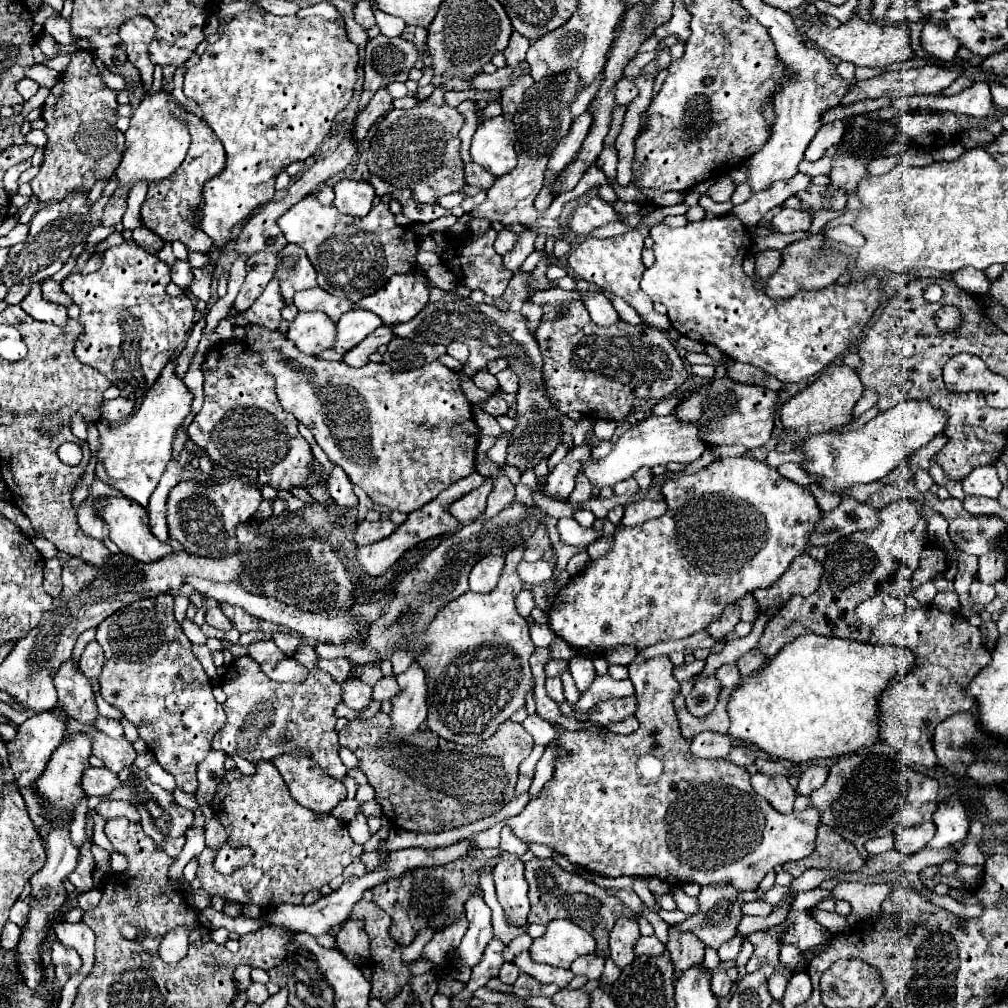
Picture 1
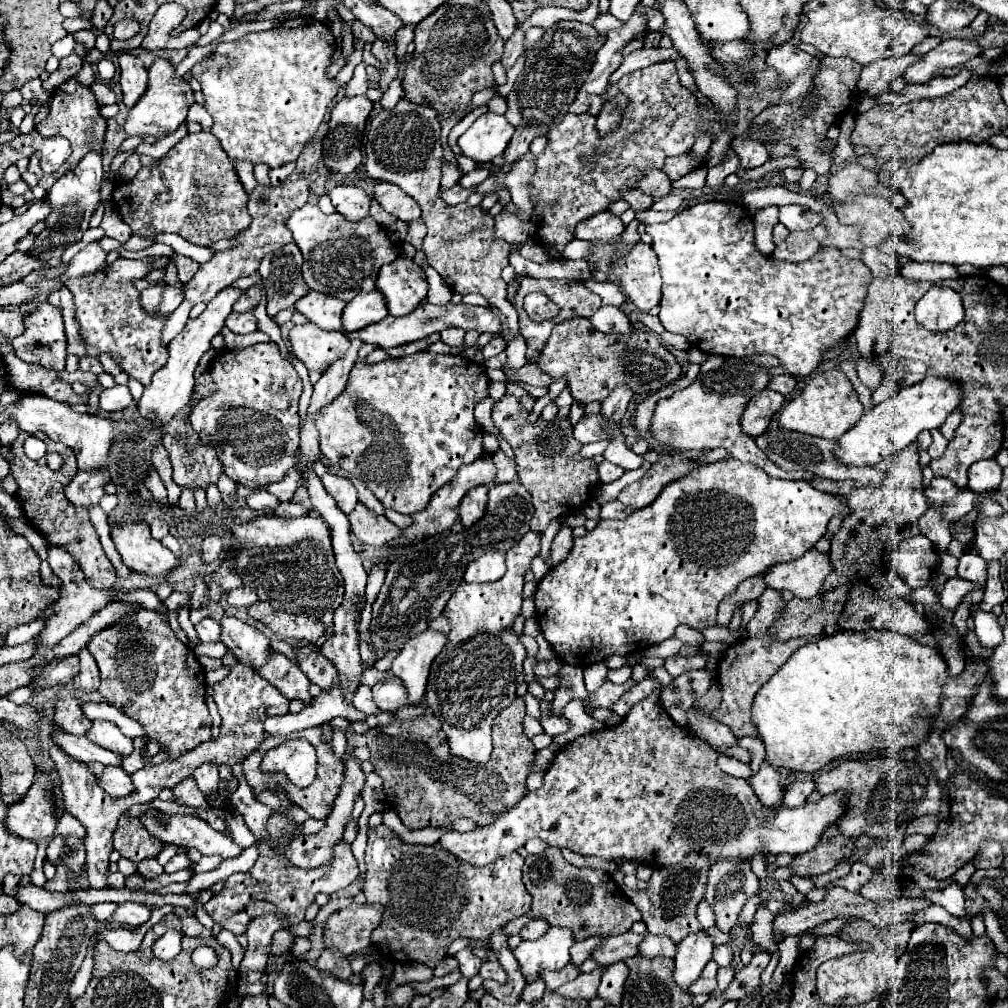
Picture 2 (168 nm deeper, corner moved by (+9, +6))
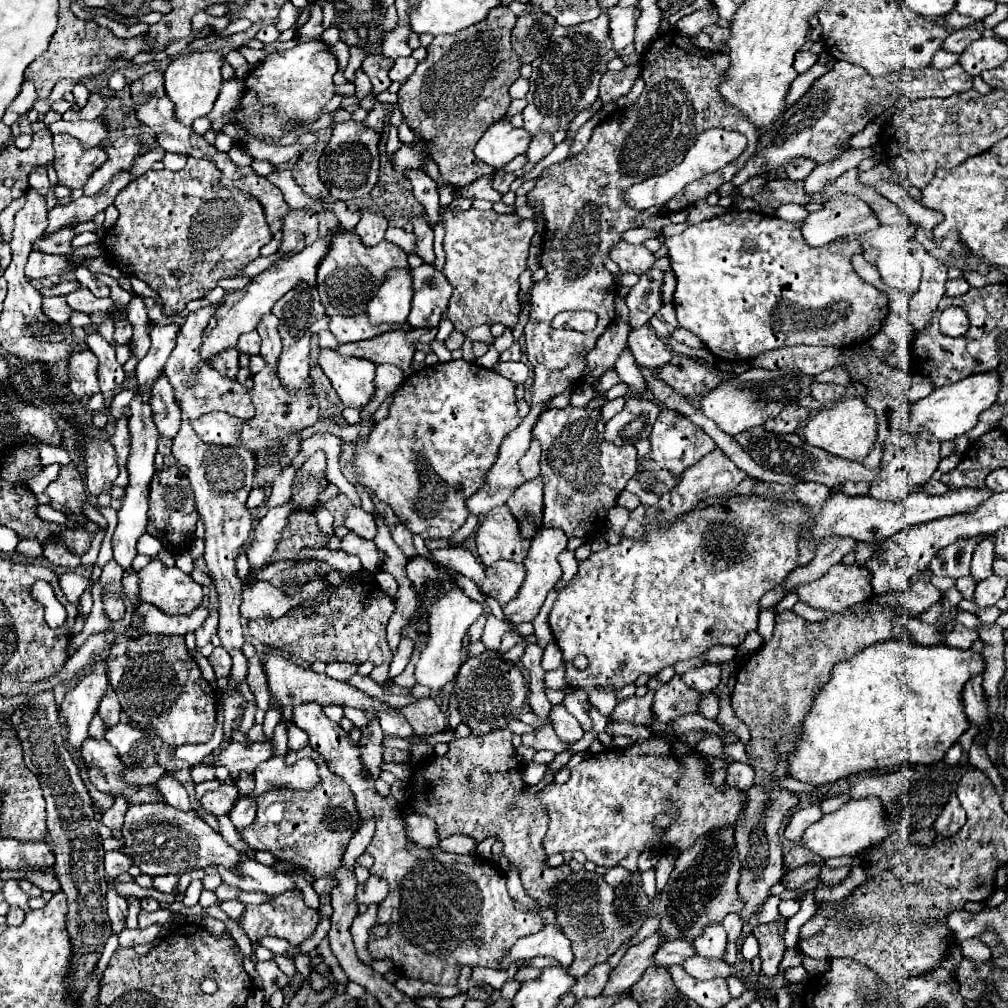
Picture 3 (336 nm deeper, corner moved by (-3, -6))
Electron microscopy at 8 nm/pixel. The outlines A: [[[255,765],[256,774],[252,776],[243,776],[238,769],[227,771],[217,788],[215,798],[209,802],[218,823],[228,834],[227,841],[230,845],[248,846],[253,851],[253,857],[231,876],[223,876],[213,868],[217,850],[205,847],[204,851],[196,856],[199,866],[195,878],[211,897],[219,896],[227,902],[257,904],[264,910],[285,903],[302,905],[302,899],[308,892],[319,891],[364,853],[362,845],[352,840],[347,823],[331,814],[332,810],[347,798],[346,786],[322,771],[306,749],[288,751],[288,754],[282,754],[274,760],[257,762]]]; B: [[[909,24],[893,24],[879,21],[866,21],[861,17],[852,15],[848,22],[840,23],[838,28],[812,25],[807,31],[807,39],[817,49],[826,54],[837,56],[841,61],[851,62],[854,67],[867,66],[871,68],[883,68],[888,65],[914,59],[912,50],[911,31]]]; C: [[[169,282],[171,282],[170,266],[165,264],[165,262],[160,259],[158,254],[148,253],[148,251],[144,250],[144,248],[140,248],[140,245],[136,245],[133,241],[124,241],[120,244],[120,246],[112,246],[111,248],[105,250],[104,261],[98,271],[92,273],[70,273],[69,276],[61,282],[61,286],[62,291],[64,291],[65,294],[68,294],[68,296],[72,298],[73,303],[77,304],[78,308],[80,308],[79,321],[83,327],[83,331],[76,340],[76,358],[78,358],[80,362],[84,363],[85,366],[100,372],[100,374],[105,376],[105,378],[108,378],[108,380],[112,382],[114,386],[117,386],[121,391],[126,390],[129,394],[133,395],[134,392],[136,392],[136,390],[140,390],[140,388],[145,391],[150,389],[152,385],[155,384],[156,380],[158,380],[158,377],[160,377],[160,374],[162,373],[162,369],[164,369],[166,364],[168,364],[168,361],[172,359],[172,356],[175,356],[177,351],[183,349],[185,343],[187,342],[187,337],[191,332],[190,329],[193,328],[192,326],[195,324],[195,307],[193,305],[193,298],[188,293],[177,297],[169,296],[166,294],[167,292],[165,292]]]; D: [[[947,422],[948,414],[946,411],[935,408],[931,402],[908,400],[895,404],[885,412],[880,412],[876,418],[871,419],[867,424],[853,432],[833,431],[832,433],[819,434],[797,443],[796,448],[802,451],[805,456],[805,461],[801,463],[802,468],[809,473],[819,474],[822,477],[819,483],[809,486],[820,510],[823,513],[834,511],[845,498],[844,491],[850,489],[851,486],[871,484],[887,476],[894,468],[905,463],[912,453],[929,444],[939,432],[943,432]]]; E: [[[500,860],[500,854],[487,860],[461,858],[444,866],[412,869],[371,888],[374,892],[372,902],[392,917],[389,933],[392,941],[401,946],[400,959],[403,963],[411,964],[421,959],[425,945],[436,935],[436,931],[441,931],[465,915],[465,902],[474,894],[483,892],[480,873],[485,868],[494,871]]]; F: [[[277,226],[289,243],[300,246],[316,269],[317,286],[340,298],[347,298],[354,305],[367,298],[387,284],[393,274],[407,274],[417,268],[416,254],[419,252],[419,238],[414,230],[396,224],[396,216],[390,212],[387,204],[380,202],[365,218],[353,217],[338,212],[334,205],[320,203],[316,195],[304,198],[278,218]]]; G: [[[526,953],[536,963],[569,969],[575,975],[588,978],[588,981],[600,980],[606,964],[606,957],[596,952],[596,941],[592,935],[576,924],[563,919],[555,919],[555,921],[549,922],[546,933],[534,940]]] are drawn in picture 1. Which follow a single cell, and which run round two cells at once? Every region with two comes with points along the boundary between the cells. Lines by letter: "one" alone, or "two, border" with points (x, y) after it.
A: two, border (271, 760), (271, 763), (286, 784), (289, 793), (300, 804), (317, 813), (330, 813)
B: one
C: one
D: two, border (818, 484), (831, 491), (843, 498)
E: two, border (436, 930), (431, 927), (422, 929), (407, 946), (403, 945), (401, 947)
F: one
G: two, border (595, 951), (580, 955), (569, 968)

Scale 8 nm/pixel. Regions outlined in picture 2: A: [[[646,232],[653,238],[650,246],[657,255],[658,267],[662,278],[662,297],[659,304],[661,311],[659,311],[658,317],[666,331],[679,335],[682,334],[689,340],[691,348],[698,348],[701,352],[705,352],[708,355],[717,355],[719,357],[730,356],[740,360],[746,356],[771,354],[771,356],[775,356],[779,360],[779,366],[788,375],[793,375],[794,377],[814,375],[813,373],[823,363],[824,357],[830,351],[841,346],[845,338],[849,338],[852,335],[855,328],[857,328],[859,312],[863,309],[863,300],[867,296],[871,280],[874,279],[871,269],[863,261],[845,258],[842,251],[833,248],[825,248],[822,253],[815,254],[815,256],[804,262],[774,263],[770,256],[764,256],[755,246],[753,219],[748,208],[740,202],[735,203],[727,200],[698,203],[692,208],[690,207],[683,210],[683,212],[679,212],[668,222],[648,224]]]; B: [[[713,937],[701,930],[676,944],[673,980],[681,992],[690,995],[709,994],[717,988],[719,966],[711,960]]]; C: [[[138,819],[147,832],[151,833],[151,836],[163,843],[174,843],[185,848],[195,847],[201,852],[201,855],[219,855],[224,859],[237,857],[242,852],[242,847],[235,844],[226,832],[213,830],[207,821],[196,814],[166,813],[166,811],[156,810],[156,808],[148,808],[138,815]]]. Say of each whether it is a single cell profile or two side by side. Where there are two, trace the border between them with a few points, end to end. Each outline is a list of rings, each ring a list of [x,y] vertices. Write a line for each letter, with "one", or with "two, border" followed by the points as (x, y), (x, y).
A: one
B: two, border (711, 960), (690, 985), (688, 988), (689, 992)
C: one

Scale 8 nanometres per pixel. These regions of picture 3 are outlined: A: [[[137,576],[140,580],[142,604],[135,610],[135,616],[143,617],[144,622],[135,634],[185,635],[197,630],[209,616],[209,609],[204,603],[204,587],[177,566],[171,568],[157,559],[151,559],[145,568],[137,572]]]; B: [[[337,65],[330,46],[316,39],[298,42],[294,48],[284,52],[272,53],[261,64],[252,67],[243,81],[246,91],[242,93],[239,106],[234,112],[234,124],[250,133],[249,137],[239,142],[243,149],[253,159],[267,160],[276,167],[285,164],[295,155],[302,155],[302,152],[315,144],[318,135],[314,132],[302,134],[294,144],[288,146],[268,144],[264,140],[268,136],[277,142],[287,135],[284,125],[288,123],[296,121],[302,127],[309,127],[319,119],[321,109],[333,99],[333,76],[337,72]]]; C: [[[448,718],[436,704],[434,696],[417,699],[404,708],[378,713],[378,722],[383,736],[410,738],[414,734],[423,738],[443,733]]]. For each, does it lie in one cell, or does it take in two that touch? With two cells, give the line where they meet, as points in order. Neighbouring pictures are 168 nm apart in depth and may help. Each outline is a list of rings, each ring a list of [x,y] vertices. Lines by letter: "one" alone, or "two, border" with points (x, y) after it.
A: two, border (142, 602), (152, 603), (170, 614), (187, 614), (204, 603)
B: one
C: two, border (397, 710), (407, 722), (414, 733)

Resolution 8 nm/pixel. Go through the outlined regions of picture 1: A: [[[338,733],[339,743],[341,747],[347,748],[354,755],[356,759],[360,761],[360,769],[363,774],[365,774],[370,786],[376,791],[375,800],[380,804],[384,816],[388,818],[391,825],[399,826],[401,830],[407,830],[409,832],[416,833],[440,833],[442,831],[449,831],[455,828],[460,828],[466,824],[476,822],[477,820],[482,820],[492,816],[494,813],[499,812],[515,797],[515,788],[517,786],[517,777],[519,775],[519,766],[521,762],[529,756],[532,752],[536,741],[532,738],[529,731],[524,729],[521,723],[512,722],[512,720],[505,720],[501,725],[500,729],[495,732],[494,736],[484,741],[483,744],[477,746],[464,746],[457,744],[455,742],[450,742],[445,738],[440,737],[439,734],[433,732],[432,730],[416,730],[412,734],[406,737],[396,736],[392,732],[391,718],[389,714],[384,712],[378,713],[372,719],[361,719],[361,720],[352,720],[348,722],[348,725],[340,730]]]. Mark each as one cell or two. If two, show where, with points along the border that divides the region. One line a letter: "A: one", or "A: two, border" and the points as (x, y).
A: one

